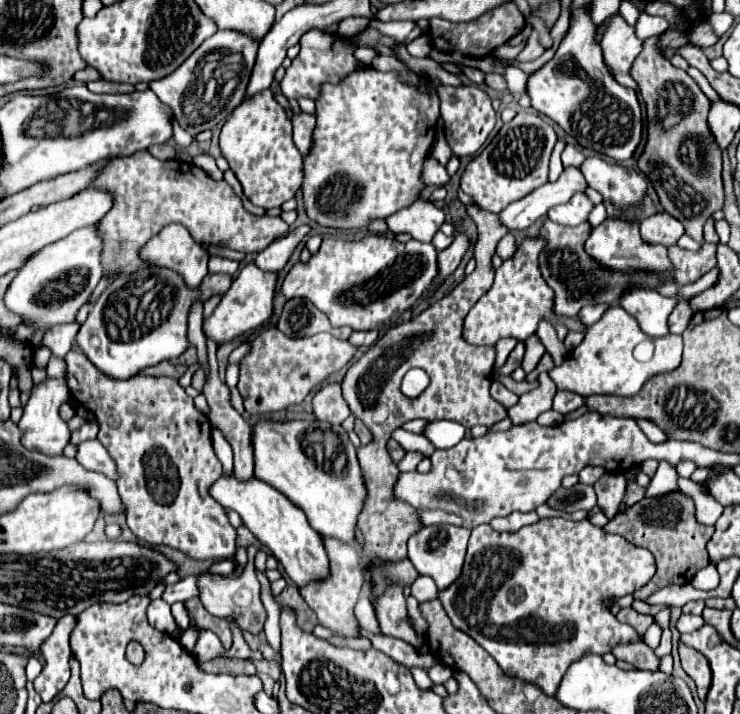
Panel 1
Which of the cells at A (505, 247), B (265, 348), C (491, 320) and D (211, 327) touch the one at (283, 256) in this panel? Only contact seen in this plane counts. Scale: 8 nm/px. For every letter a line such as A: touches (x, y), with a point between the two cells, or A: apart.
A: apart
B: apart
C: apart
D: touches (264, 270)

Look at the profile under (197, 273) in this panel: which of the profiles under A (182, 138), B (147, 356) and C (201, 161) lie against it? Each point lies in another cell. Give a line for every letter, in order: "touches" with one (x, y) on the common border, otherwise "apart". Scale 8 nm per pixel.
A: apart
B: touches (177, 272)
C: apart

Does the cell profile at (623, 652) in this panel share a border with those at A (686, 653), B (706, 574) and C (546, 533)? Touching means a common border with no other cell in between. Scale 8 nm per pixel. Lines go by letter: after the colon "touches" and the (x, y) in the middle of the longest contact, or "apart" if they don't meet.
A: apart
B: apart
C: touches (624, 642)

